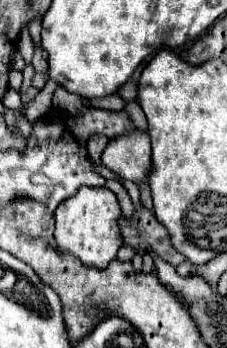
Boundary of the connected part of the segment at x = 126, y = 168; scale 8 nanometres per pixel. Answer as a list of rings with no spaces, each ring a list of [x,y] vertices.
[[[133,130],[107,142],[101,164],[123,180],[141,182],[151,164],[151,138],[145,130]]]

